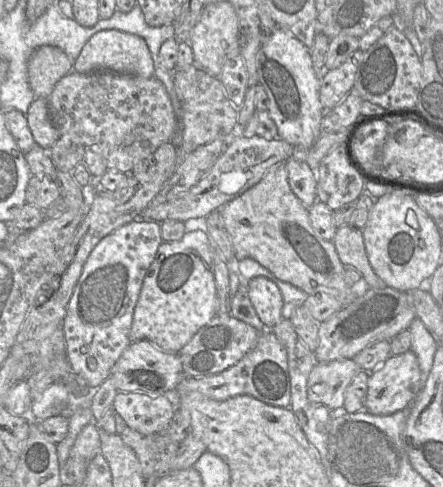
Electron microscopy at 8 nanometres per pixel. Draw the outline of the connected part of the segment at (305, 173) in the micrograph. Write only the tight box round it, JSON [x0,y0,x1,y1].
[285,156,317,208]

